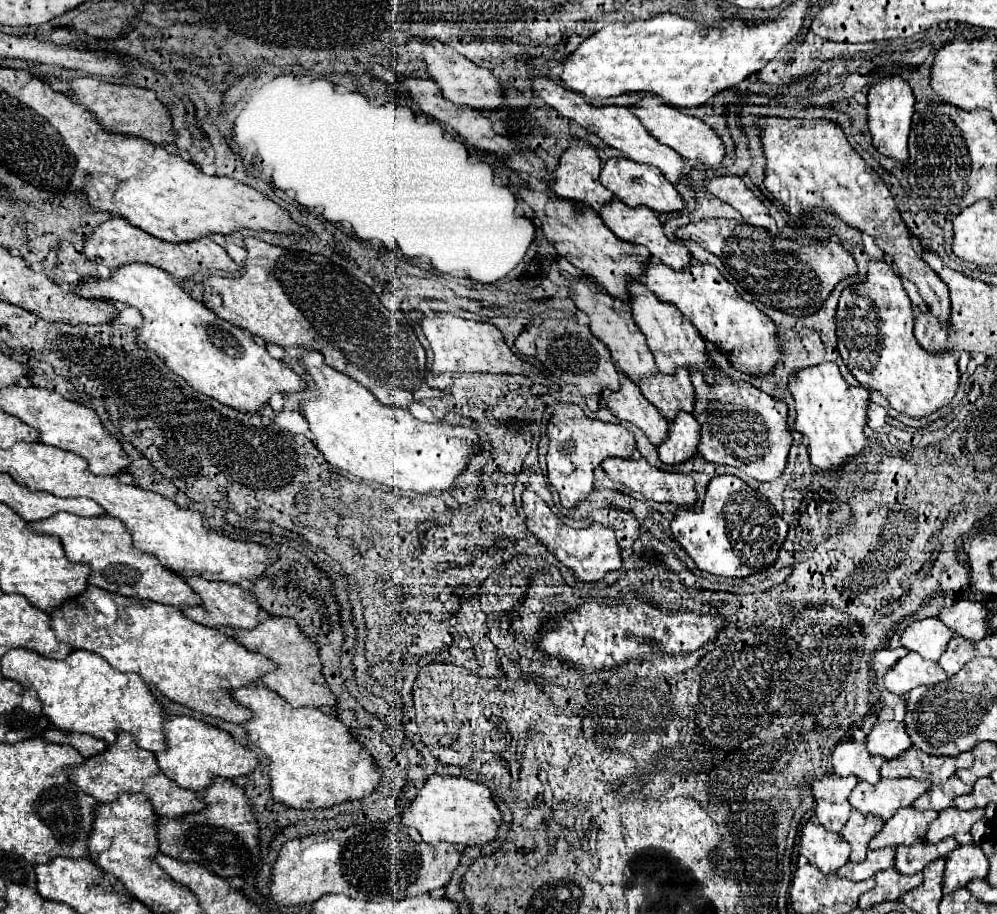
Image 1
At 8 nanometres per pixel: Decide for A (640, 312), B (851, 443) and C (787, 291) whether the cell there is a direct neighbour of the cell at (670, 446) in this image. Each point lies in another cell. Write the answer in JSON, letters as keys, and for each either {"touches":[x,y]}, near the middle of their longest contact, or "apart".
{"A":"apart","B":"apart","C":"apart"}

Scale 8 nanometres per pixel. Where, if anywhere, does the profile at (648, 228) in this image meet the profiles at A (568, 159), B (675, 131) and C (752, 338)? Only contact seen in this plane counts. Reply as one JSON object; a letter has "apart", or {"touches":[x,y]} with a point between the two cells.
{"A":{"touches":[605,203]},"B":"apart","C":{"touches":[670,265]}}

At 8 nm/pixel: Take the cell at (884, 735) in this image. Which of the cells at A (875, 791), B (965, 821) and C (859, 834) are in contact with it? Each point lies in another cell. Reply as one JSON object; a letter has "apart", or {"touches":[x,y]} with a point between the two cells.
{"A":"apart","B":"apart","C":"apart"}

